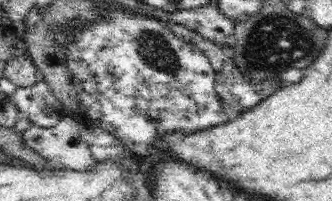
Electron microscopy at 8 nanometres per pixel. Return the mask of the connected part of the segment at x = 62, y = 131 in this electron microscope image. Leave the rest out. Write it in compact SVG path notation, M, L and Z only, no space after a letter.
M66 114L56 126L48 128L32 124L21 135L26 146L52 160L58 168L64 166L82 172L96 166L96 160L82 140L80 124L74 116Z

